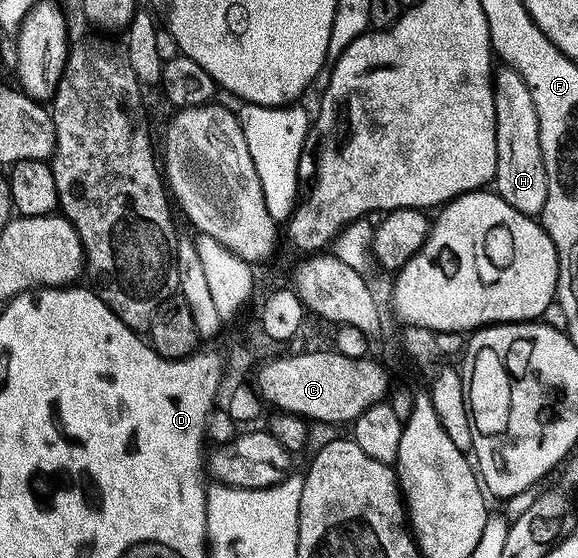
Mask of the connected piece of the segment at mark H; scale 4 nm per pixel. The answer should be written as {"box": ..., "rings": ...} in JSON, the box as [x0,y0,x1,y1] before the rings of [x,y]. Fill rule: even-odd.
{"box":[494,66,550,218],"rings":[[[507,66],[501,69],[494,76],[494,106],[498,126],[498,174],[494,181],[494,192],[524,216],[540,218],[543,217],[546,198],[550,194],[550,178],[546,174],[540,141],[538,110],[534,106],[532,88],[526,86],[522,74]]]}

